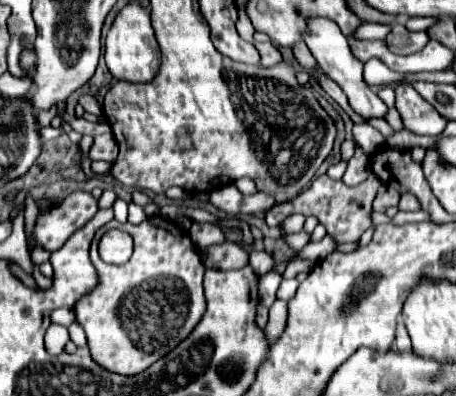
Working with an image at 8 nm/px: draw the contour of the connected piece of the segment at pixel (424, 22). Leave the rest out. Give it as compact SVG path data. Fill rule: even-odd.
M415 17L415 19L409 19L409 21L405 23L405 27L407 27L407 29L411 29L411 31L427 31L427 27L431 27L431 23L435 25L435 23L437 23L437 19Z

